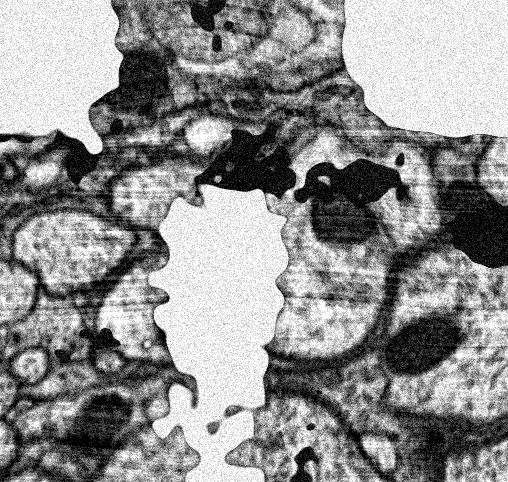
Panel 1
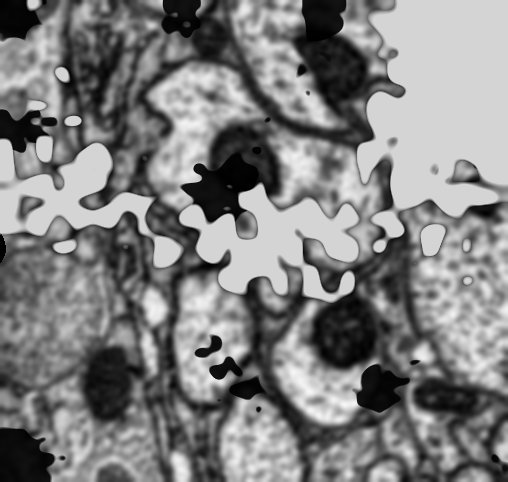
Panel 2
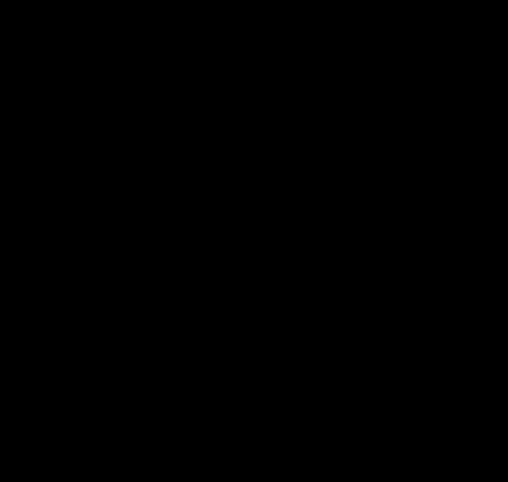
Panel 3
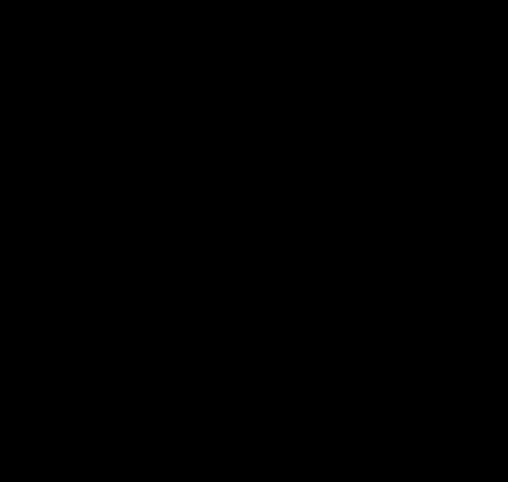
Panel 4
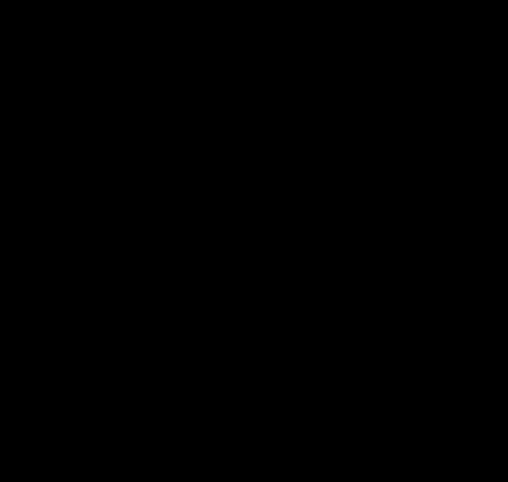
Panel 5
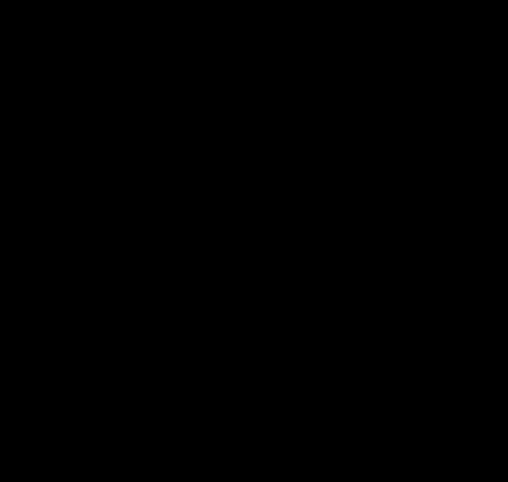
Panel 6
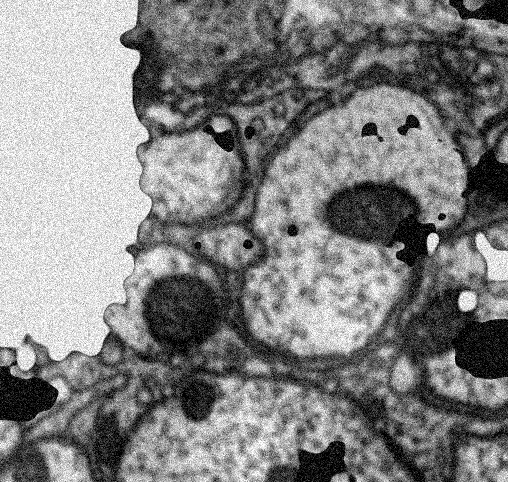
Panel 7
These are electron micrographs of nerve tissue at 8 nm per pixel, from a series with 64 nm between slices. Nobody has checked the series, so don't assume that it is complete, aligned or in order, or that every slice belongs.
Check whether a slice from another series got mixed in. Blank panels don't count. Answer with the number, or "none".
none

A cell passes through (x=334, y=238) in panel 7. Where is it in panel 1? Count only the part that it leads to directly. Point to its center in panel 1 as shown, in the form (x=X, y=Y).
(x=318, y=220)

